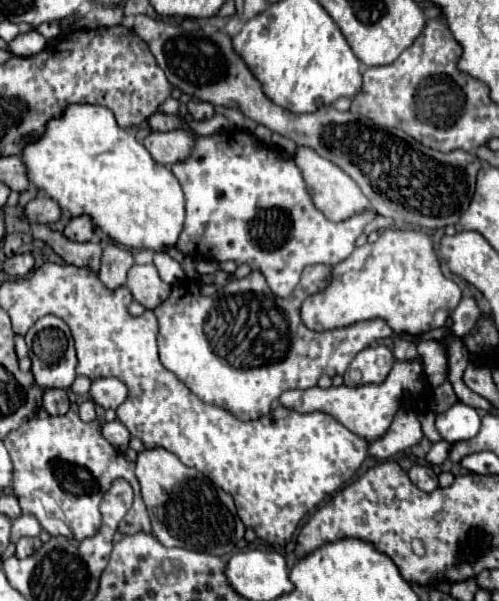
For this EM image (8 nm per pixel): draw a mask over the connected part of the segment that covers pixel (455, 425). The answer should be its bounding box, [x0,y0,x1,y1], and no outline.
[435,401,481,445]

